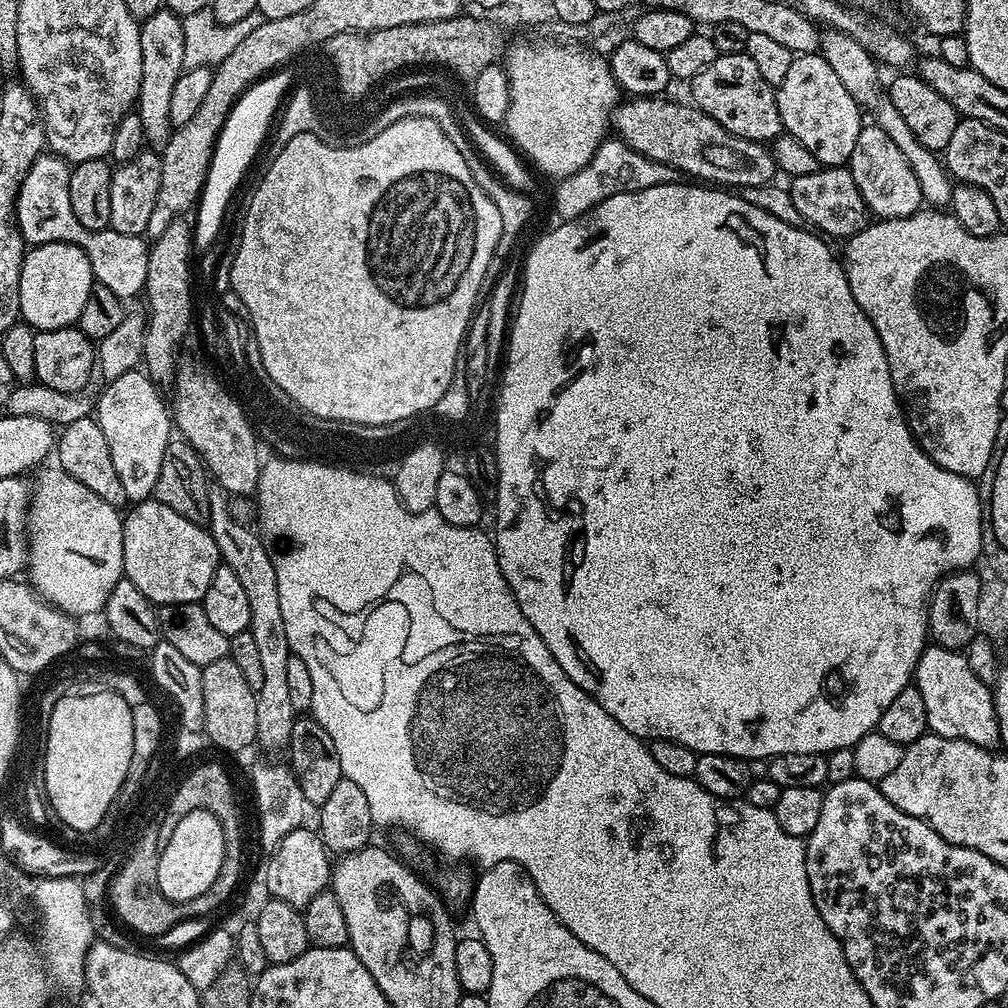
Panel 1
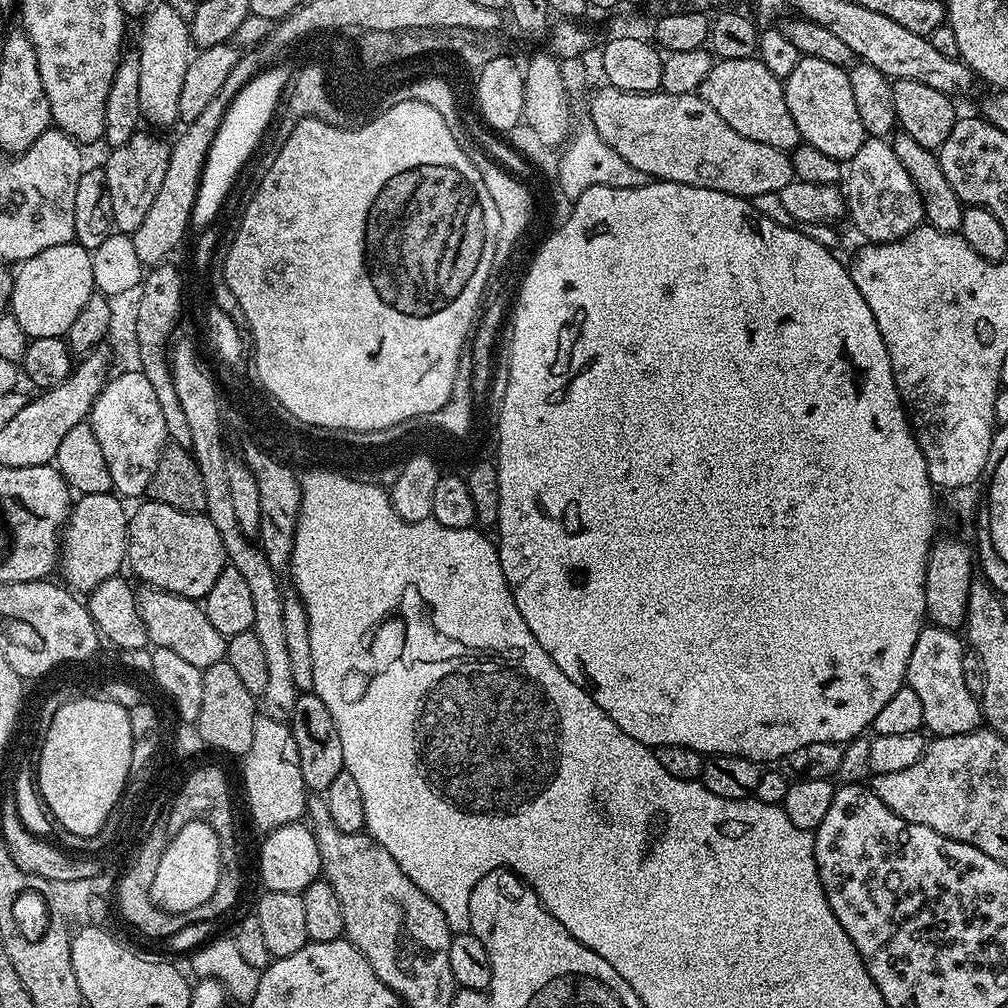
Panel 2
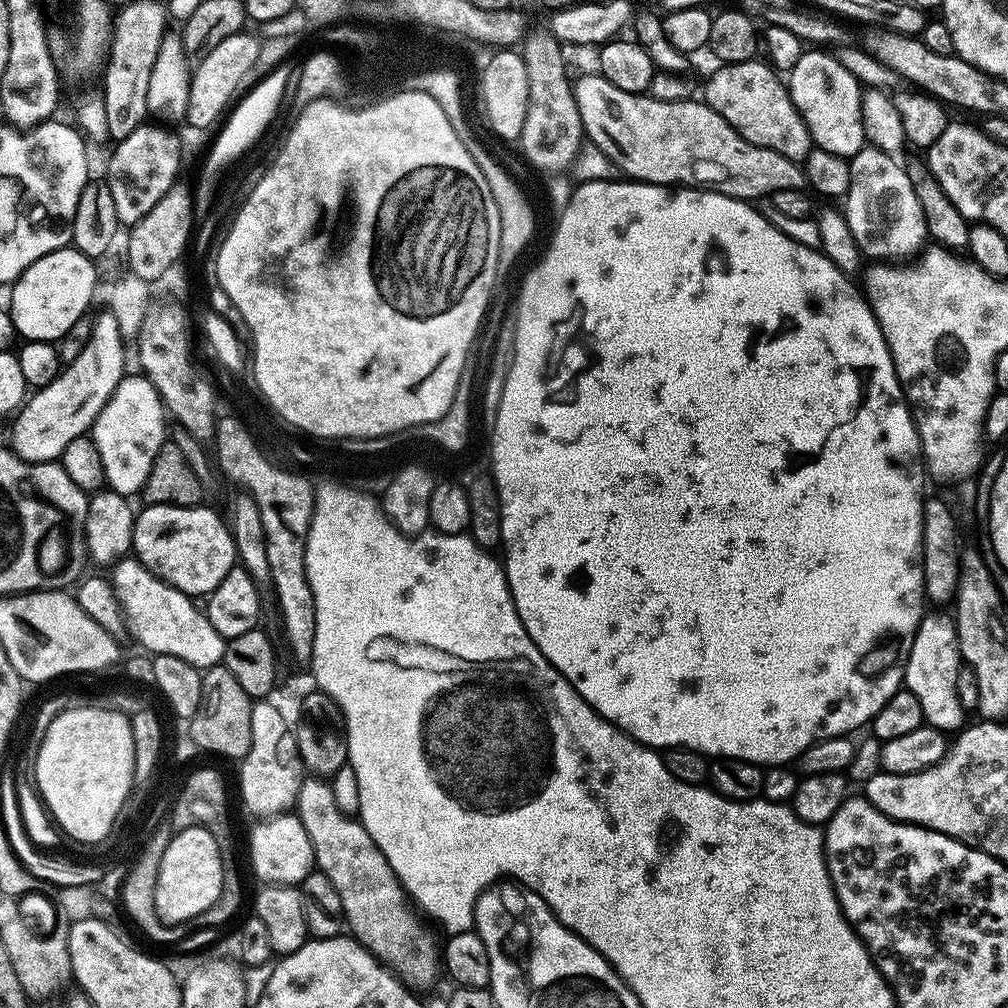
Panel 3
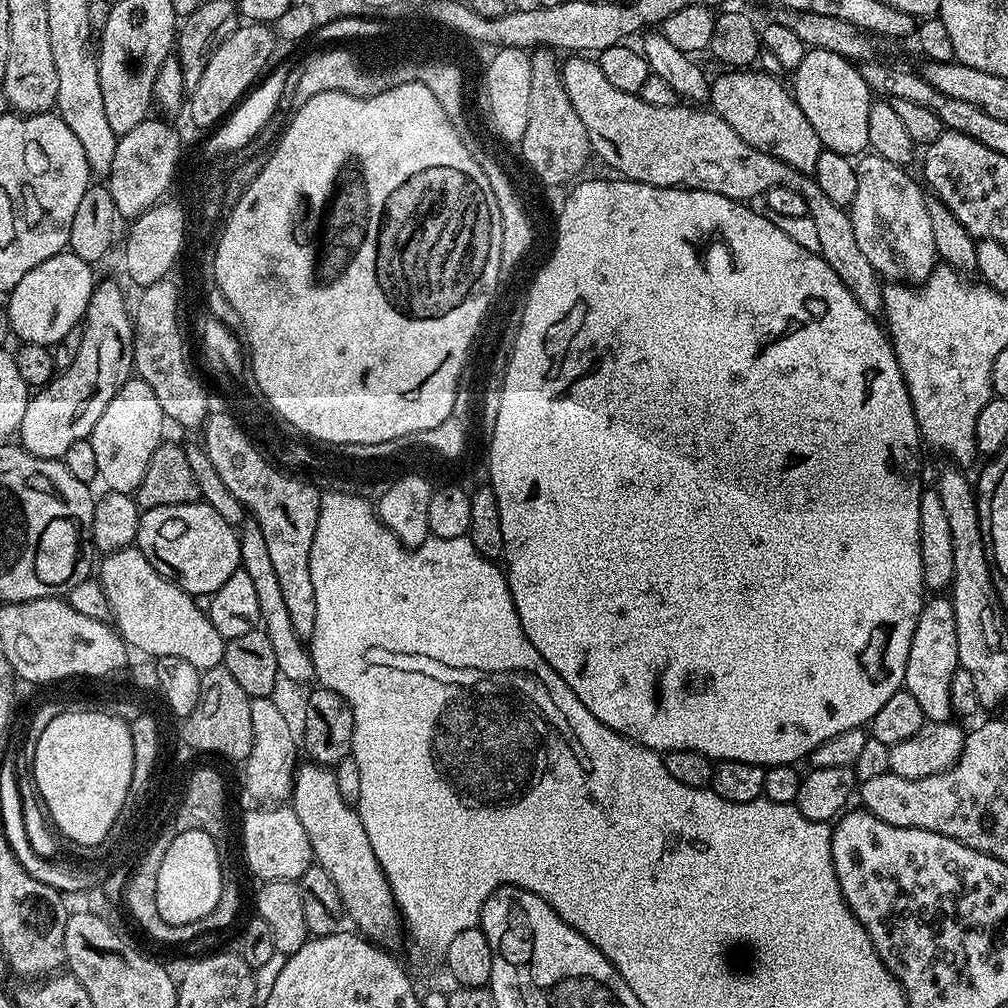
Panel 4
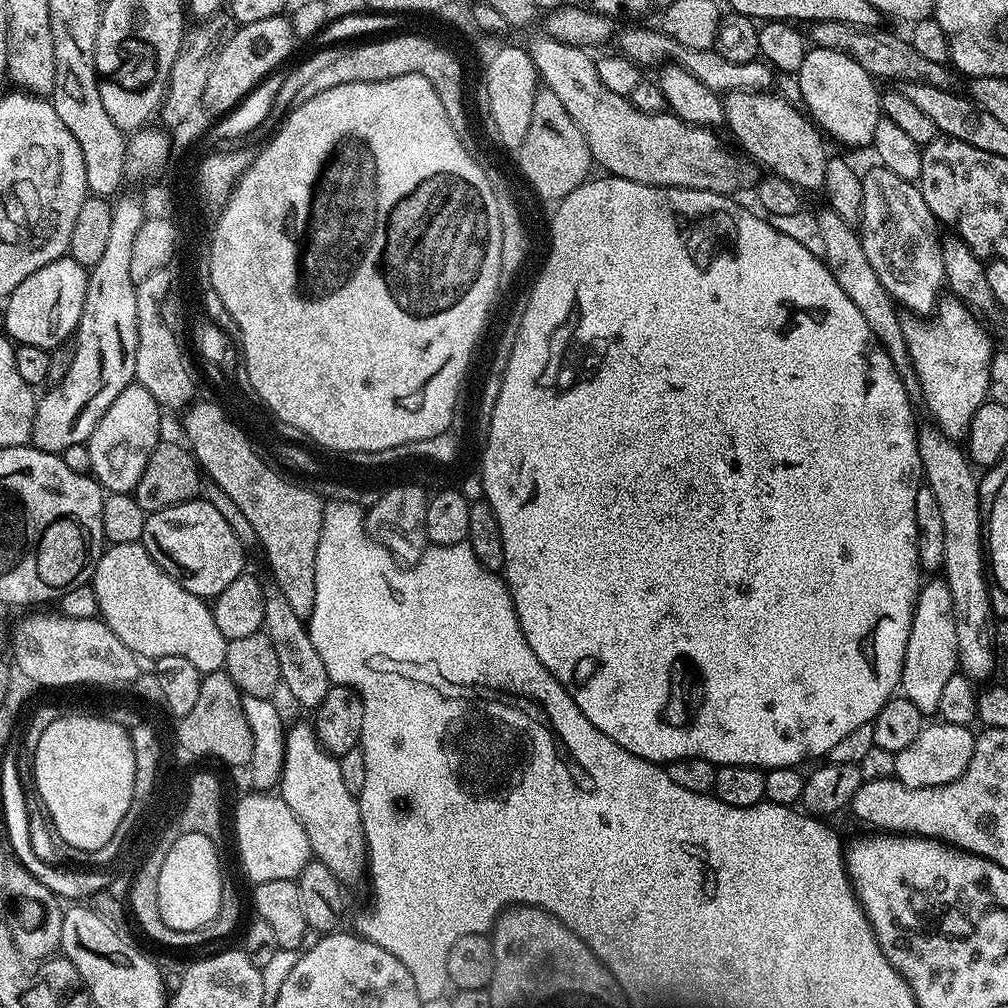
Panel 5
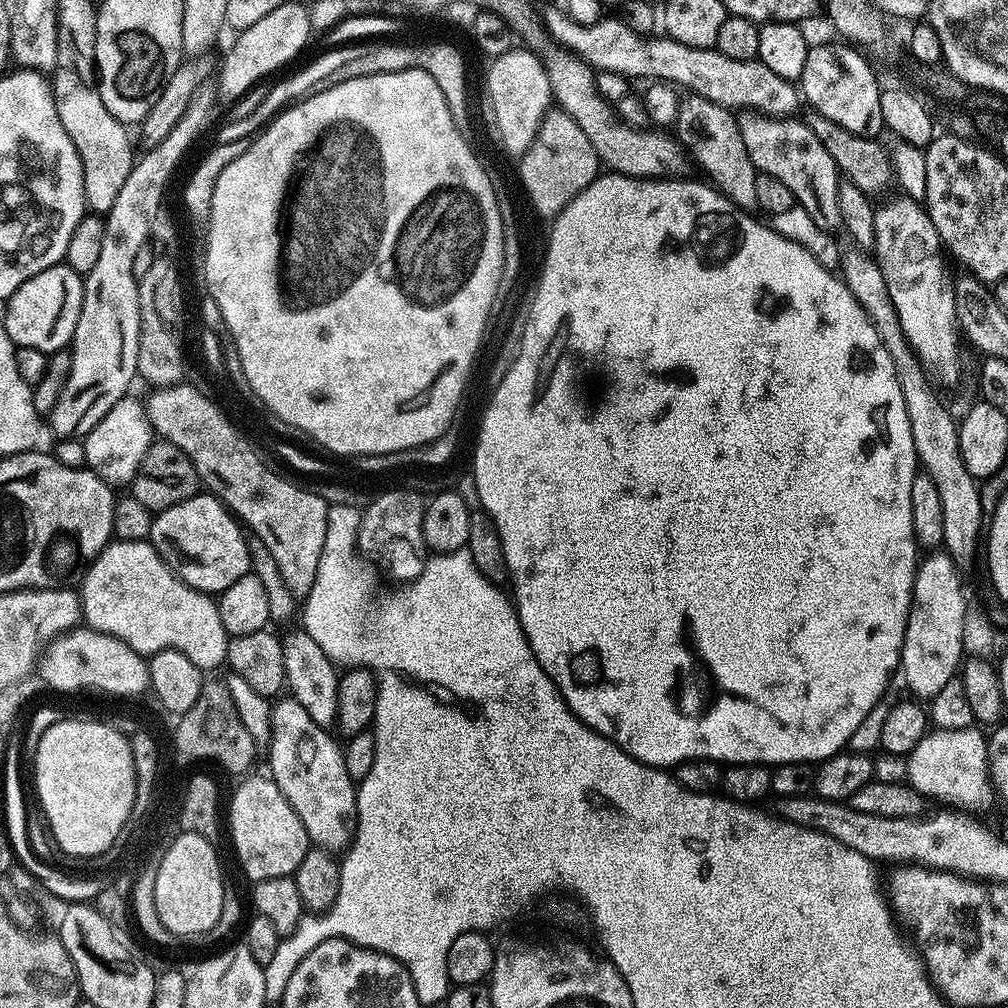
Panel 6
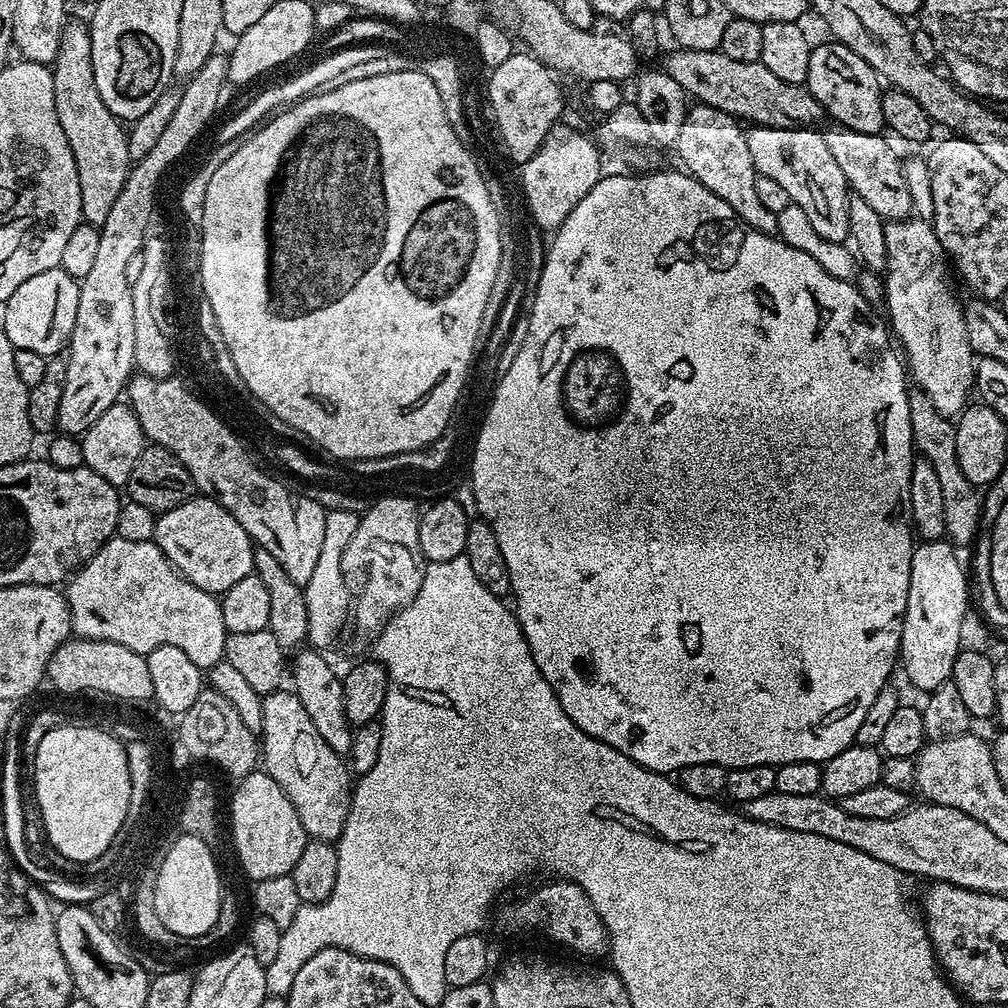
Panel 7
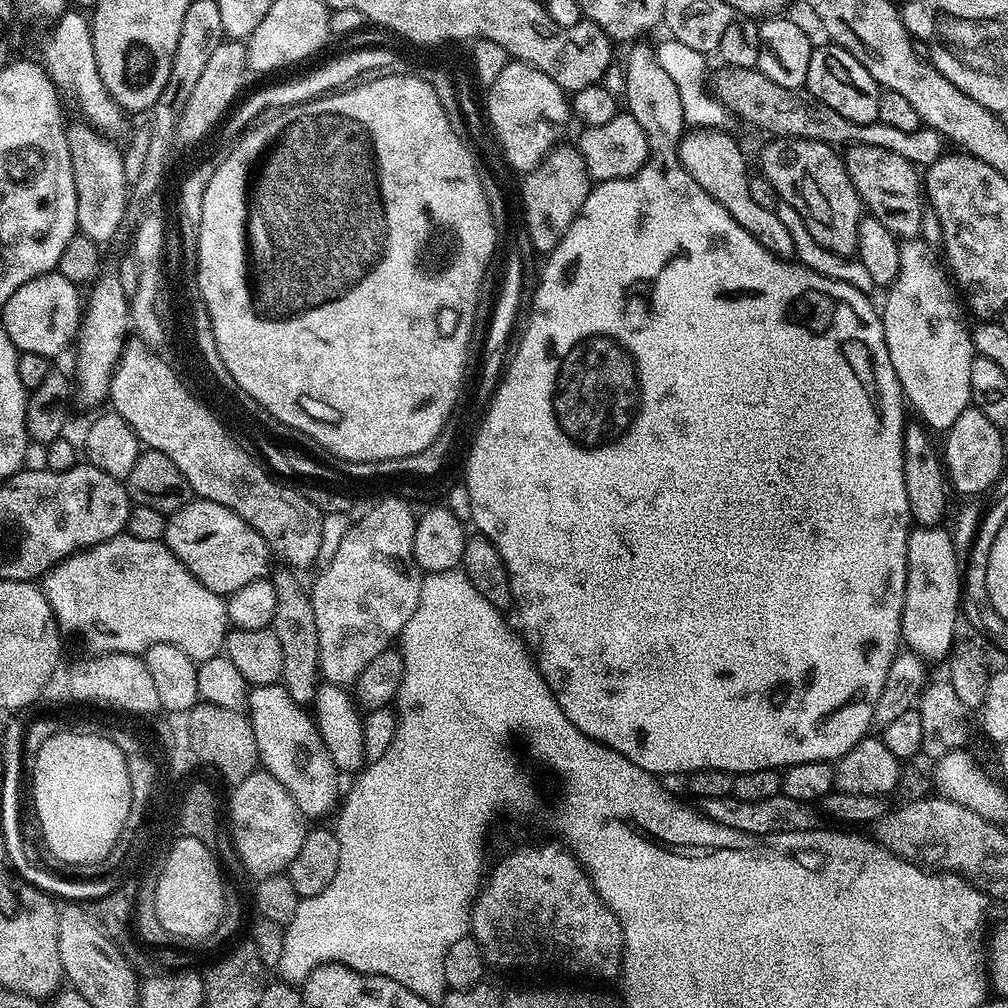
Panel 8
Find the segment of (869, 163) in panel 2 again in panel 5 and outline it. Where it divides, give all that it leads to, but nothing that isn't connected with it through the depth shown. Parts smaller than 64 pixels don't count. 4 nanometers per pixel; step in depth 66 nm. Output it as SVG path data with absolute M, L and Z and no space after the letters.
M879 166L865 171L863 178L862 214L858 225L862 250L866 250L874 274L878 274L882 286L886 286L901 309L909 308L912 311L909 313L920 318L931 317L946 288L938 222L913 181L898 178L898 174Z

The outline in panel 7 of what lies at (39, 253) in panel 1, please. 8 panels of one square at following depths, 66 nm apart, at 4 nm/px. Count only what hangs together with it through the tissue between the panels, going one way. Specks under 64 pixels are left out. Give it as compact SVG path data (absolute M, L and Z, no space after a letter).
M59 266L46 270L42 274L34 274L34 278L26 278L14 294L10 294L8 303L3 305L4 324L2 330L15 349L34 350L34 354L42 354L49 358L65 347L72 339L72 331L76 325L78 314L78 294L80 285L66 270Z

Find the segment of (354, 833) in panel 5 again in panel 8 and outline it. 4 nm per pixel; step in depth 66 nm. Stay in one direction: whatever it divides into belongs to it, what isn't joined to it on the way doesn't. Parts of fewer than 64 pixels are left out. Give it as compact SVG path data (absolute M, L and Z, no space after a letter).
M283 683L261 684L249 691L246 715L252 722L263 771L282 782L290 798L294 798L300 813L306 818L324 816L327 812L335 813L342 796L341 777L309 709L294 702Z

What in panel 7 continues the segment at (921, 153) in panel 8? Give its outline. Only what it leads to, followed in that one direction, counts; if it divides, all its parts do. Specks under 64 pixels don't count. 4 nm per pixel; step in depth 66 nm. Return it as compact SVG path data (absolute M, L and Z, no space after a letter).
M677 47L664 60L662 71L678 82L685 94L693 101L714 106L726 114L735 116L737 121L752 120L753 125L762 128L812 128L820 119L825 119L824 107L808 93L807 87L798 84L787 84L777 78L766 66L759 62L734 62L734 58L726 58L719 50L690 50Z

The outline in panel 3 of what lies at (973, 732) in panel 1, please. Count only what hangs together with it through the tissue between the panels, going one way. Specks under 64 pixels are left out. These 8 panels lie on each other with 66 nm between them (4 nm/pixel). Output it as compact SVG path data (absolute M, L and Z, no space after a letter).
M925 615L918 630L912 635L910 654L908 661L904 663L903 687L912 692L914 698L918 698L925 721L945 734L955 733L966 724L966 709L959 701L957 685L961 667L955 619L951 615Z

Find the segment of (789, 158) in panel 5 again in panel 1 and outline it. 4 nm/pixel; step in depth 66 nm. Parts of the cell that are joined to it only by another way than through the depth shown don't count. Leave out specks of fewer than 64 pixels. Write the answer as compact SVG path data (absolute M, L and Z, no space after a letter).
M747 52L738 54L719 54L690 82L692 88L691 103L701 108L718 126L730 130L738 138L771 142L784 131L784 124L776 105L776 88L762 78L758 65L751 60Z

